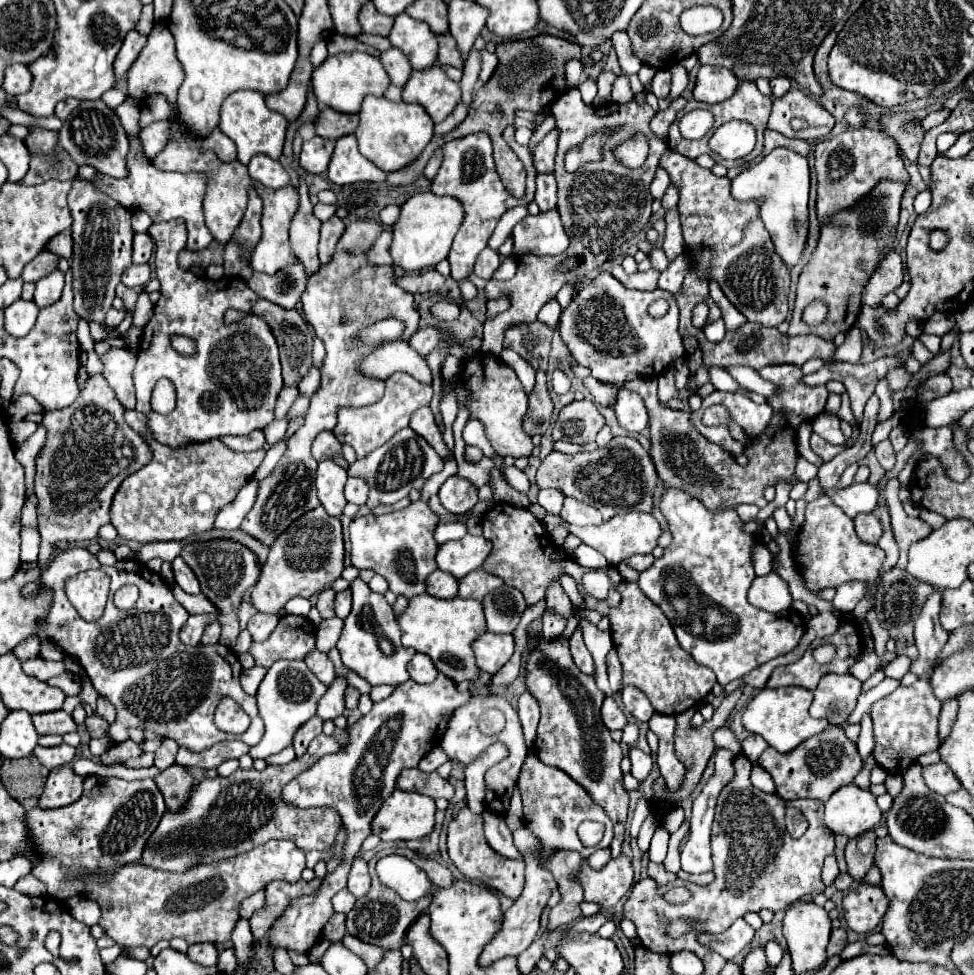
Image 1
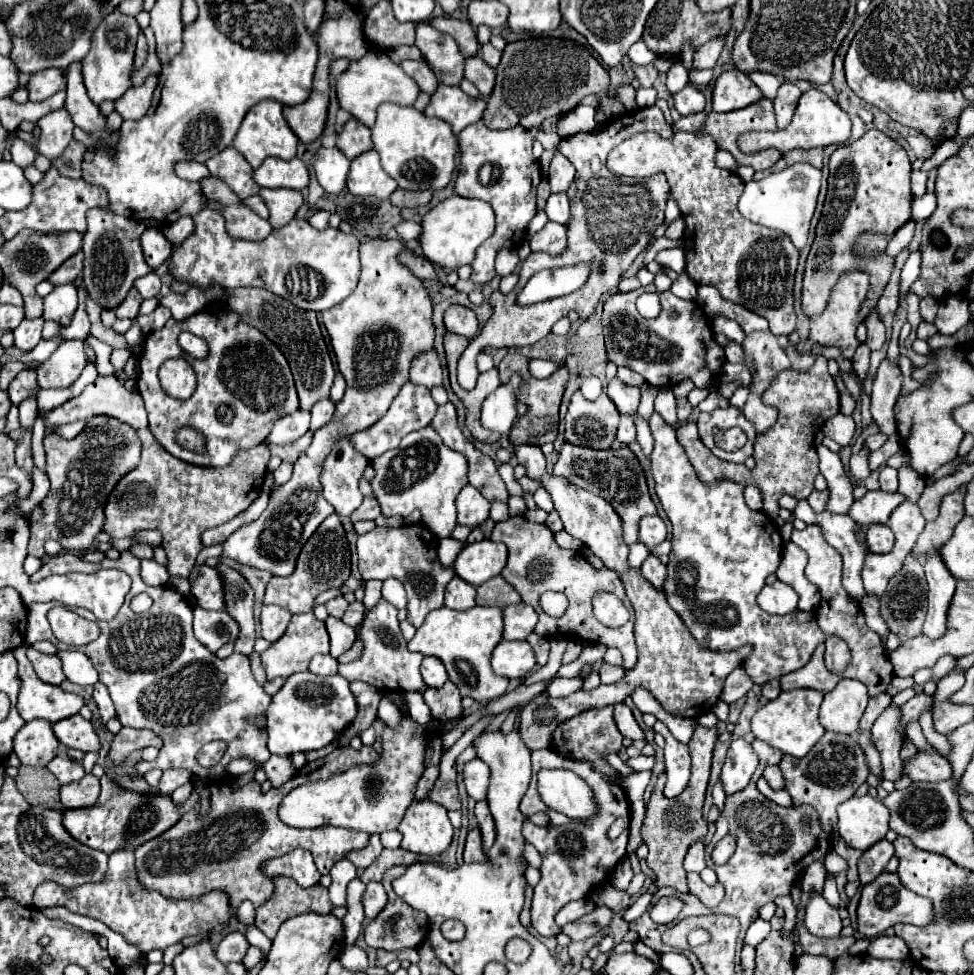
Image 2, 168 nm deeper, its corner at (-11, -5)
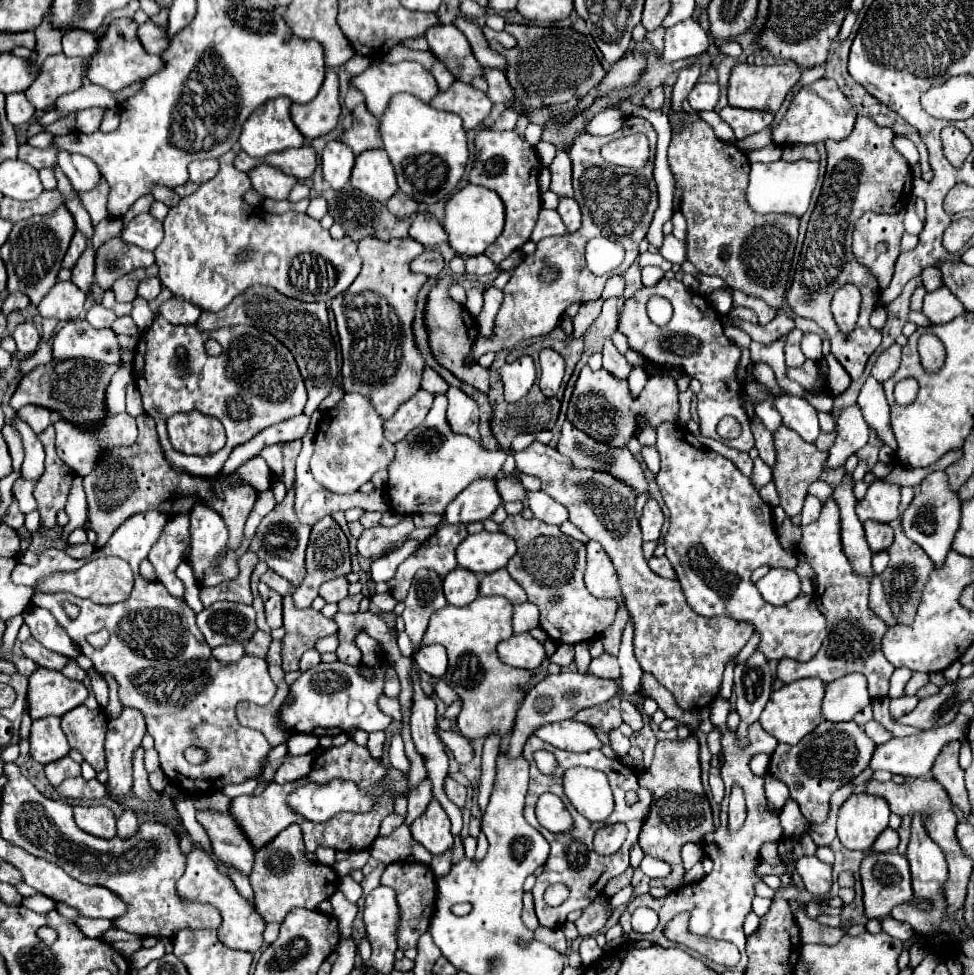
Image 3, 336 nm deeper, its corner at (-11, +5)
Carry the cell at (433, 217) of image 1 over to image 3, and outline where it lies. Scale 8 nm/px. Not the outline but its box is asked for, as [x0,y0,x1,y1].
[445,184,505,256]

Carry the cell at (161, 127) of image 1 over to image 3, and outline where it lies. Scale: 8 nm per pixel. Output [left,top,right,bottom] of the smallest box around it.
[189,160,219,184]

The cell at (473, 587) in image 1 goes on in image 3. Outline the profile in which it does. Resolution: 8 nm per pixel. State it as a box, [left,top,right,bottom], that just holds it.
[479,568,527,604]

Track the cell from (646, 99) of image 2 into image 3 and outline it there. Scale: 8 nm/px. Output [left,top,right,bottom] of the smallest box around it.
[663,18,709,62]

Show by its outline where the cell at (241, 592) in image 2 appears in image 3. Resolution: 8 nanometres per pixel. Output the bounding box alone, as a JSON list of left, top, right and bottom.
[245,630,271,658]

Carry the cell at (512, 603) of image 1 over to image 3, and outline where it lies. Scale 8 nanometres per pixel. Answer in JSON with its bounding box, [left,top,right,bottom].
[513,602,539,634]

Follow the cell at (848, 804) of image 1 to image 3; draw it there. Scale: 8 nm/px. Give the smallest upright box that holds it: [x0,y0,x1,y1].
[837,794,889,850]

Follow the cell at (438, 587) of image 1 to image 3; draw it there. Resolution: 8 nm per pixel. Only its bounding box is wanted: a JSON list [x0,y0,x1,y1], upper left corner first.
[443,568,479,606]

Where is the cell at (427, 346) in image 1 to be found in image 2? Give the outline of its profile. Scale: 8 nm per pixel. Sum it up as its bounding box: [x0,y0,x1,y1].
[411,350,443,388]

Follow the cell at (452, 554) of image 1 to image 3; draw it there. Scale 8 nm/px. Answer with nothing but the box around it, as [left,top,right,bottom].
[457,532,517,574]

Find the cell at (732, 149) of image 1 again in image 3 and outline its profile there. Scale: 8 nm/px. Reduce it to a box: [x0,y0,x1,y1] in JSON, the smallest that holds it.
[773,80,857,146]

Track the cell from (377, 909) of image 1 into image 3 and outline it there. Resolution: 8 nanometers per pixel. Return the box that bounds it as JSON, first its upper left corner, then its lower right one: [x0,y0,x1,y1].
[381,862,437,950]

